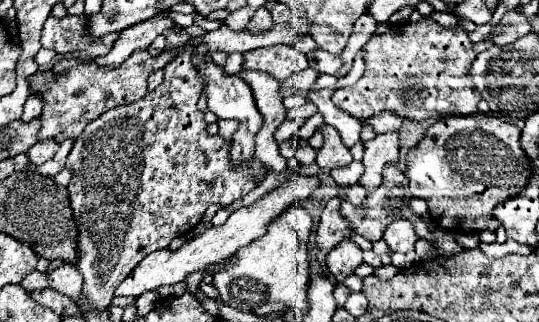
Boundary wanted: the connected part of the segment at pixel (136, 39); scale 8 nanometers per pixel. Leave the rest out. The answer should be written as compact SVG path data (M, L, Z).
M153 17L145 23L137 23L137 27L127 27L125 31L119 33L119 39L117 43L113 45L111 53L107 53L105 57L97 57L95 63L99 67L105 67L105 69L115 69L121 65L123 59L127 59L133 51L137 49L147 49L149 43L157 37L157 35L163 35L165 27L169 27L169 23L173 23L173 19L169 17Z

